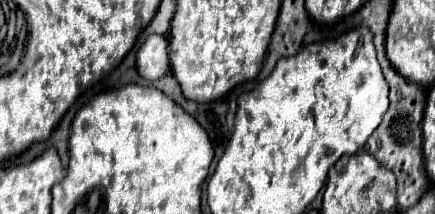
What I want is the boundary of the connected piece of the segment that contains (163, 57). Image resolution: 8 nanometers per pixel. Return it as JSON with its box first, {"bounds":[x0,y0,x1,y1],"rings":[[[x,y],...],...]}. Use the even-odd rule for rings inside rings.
{"bounds":[137,35,169,81],"rings":[[[151,35],[145,39],[137,53],[137,71],[143,79],[157,81],[169,71],[167,45],[167,39],[159,35]]]}

